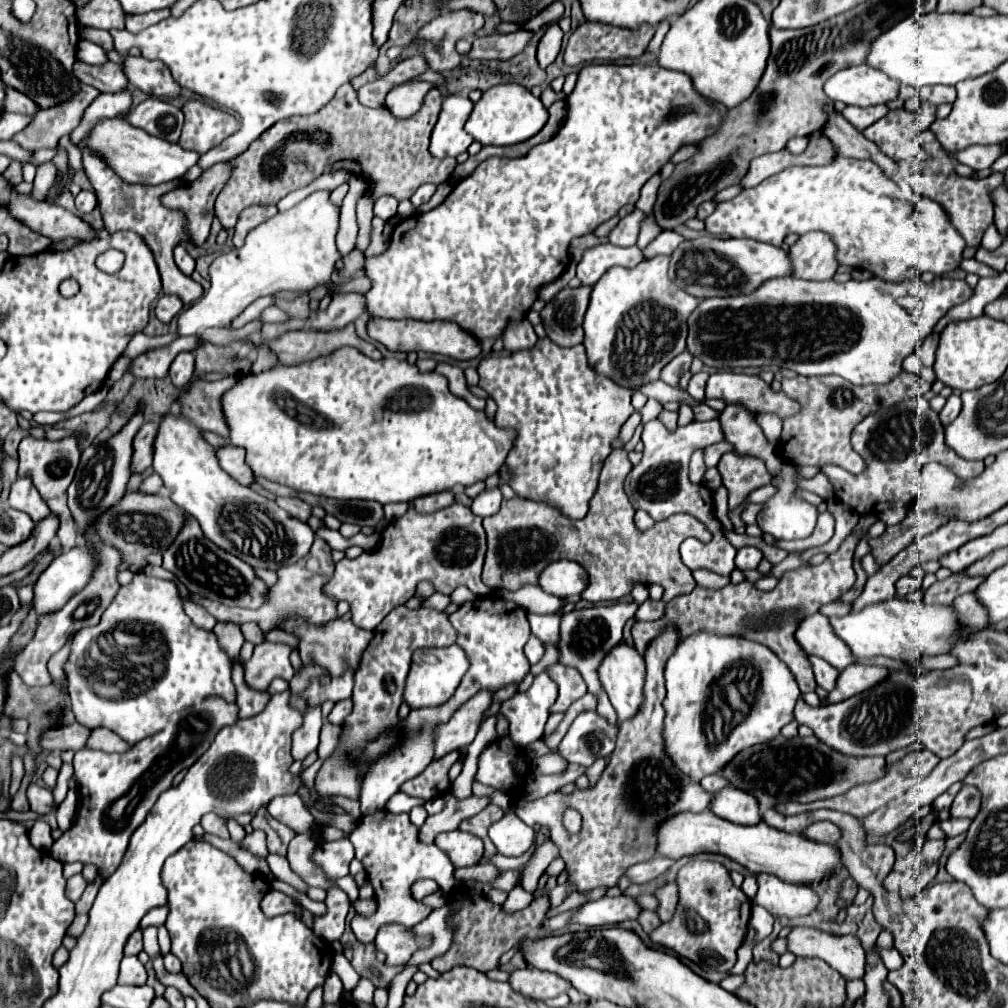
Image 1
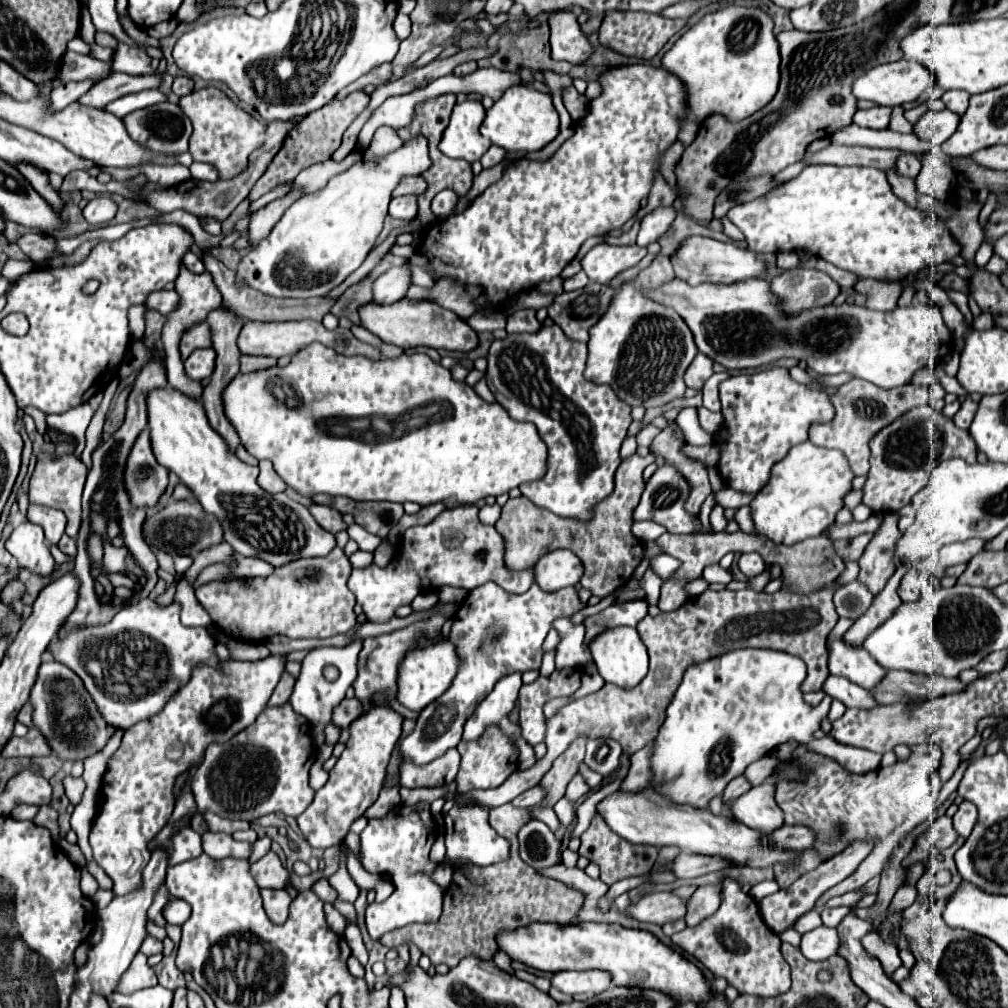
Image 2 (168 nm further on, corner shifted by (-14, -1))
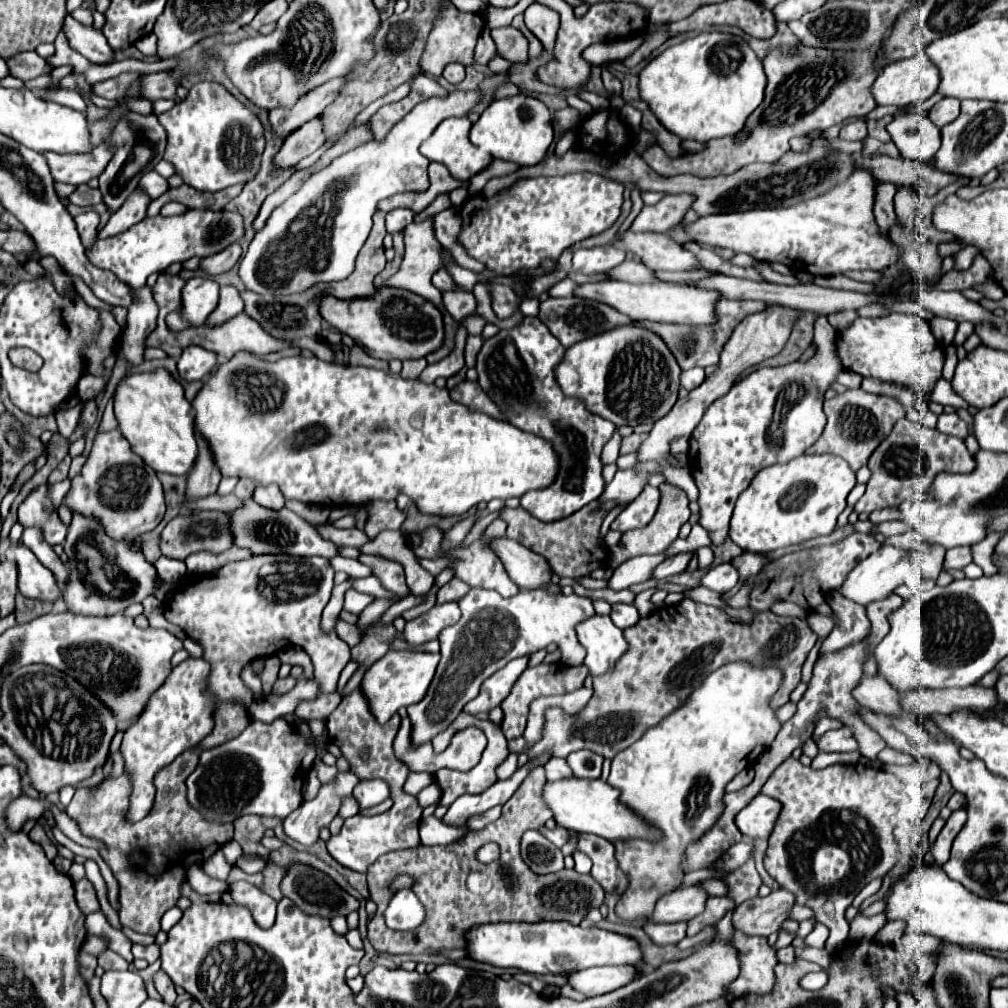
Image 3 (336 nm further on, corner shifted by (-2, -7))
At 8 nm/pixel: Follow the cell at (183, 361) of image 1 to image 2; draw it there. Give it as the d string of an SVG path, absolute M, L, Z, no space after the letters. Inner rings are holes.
M206 347L206 349L196 349L186 361L184 361L184 369L186 373L194 379L194 381L202 381L206 377L212 375L214 371L214 359L216 359L216 353L212 347Z

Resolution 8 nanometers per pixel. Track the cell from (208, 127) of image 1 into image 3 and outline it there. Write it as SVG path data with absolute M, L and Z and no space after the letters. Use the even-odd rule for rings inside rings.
M196 83L186 99L170 111L160 113L158 121L168 131L164 159L176 167L186 185L216 193L230 185L246 183L256 175L264 151L262 123L220 83Z

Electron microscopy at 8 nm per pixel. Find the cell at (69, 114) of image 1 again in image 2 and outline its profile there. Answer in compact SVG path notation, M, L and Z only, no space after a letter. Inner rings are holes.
M112 73L108 79L100 81L86 95L82 95L80 103L104 109L114 99L120 99L124 95L138 93L138 91L144 91L144 89L158 89L160 85L162 85L160 73L150 73L150 75Z

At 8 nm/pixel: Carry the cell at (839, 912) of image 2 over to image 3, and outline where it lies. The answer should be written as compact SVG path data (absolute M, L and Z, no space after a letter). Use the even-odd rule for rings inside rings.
M816 923L814 929L812 929L812 933L806 937L806 943L810 947L820 947L822 949L824 943L826 943L826 939L828 939L828 929L822 923Z

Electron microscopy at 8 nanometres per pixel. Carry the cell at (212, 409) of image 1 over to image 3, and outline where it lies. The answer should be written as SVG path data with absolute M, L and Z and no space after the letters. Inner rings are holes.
M192 277L186 281L182 289L182 307L166 317L166 325L170 331L182 331L186 327L204 325L206 317L218 305L218 289L216 281L206 277Z

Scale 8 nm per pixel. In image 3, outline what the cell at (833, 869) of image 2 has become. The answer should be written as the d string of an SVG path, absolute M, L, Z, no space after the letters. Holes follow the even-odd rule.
M780 887L768 897L756 897L736 905L732 925L742 929L746 935L768 937L782 929L782 923L790 917L794 903L794 893Z

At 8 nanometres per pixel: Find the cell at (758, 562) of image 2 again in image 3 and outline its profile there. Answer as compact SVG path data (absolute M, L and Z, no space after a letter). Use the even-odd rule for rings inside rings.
M732 563L716 565L716 567L708 569L706 575L702 577L702 585L712 591L718 591L718 593L730 591L736 583L738 583L738 571L732 567Z

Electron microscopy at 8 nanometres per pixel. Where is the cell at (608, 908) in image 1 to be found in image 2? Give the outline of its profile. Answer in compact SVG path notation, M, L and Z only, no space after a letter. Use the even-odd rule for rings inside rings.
M652 893L642 897L636 905L630 905L626 909L628 915L632 915L638 921L648 921L648 923L670 923L676 919L684 919L686 915L686 899L676 897L674 893Z

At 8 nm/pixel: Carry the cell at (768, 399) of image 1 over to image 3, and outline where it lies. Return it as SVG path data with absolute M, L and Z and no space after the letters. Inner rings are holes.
M820 315L814 323L818 353L810 361L794 361L784 367L762 367L736 381L726 397L710 403L694 429L688 453L690 473L700 489L700 525L710 531L714 545L724 543L728 537L734 503L738 495L746 491L752 477L768 465L800 457L822 435L826 425L826 415L822 411L824 391L842 371L842 363L834 351L834 333L828 317ZM776 405L778 431L772 431L770 427L776 423Z

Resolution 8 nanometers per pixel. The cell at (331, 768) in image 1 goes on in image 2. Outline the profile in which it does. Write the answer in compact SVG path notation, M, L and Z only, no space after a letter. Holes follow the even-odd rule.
M372 707L370 713L358 717L348 729L350 739L346 743L344 753L338 763L330 771L328 783L316 791L314 801L306 807L306 811L296 819L302 829L304 839L316 849L328 849L332 845L342 845L346 833L354 819L364 815L364 811L376 801L390 761L390 753L394 743L402 733L404 717L390 707Z

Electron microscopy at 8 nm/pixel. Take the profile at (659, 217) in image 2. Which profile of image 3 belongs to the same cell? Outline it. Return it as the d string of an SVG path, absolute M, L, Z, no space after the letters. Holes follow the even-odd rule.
M666 195L656 205L644 205L640 215L634 219L630 231L634 233L666 233L676 227L684 213L690 209L694 197L692 195Z

